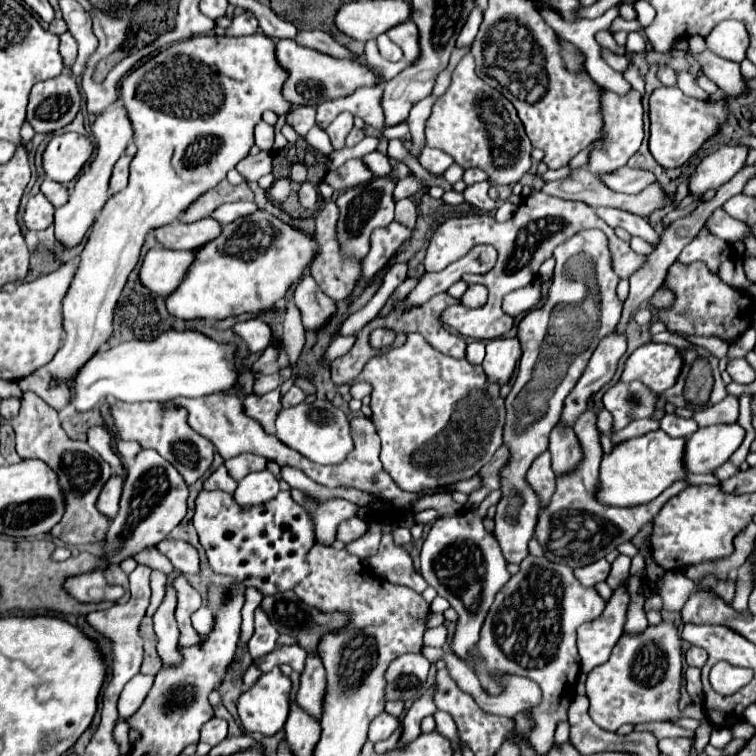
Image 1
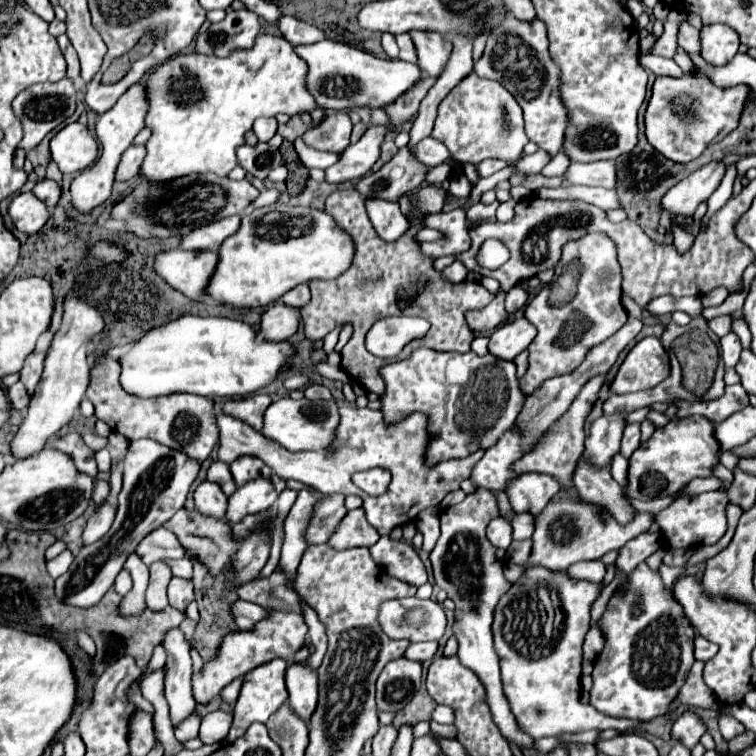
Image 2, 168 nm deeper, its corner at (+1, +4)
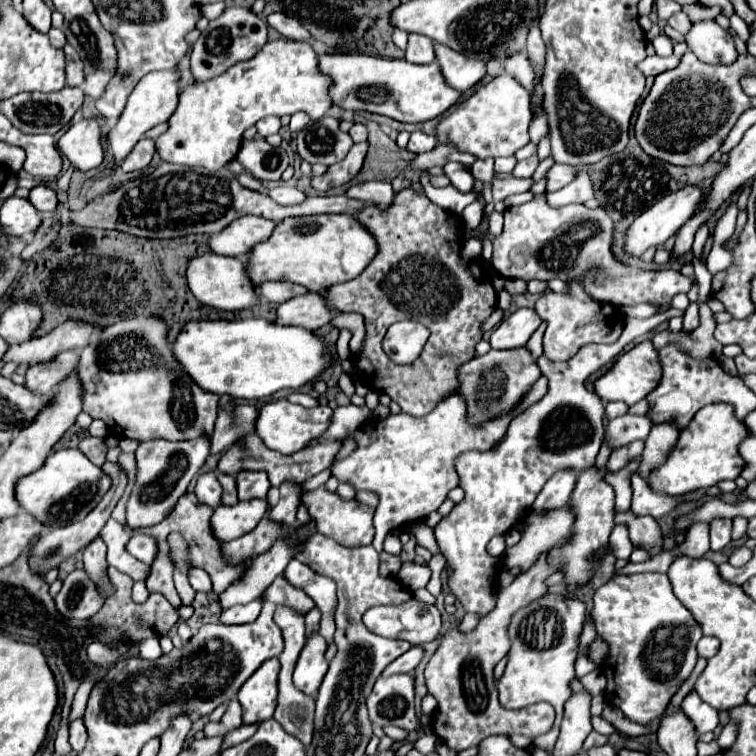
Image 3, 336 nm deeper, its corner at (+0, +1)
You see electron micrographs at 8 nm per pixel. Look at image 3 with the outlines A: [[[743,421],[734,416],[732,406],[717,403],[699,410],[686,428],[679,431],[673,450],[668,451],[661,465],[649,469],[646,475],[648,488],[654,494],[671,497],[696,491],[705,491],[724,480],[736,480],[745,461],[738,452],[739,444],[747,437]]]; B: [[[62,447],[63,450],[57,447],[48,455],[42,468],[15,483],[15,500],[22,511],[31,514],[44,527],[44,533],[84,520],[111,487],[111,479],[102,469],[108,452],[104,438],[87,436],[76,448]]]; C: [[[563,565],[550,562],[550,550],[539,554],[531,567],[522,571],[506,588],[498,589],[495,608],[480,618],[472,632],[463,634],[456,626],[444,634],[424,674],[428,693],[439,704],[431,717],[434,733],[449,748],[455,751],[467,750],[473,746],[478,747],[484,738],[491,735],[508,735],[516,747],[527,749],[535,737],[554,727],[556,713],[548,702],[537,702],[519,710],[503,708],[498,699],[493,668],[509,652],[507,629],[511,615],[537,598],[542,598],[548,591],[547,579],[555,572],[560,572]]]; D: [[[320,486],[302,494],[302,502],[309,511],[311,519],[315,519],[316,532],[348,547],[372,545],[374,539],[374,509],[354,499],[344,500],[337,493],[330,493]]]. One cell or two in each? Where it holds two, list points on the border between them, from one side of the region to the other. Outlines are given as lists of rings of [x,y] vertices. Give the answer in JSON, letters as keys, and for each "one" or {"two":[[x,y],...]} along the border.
{"A":"one","B":{"two":[[76,448],[91,462],[101,467]]},"C":"one","D":"one"}

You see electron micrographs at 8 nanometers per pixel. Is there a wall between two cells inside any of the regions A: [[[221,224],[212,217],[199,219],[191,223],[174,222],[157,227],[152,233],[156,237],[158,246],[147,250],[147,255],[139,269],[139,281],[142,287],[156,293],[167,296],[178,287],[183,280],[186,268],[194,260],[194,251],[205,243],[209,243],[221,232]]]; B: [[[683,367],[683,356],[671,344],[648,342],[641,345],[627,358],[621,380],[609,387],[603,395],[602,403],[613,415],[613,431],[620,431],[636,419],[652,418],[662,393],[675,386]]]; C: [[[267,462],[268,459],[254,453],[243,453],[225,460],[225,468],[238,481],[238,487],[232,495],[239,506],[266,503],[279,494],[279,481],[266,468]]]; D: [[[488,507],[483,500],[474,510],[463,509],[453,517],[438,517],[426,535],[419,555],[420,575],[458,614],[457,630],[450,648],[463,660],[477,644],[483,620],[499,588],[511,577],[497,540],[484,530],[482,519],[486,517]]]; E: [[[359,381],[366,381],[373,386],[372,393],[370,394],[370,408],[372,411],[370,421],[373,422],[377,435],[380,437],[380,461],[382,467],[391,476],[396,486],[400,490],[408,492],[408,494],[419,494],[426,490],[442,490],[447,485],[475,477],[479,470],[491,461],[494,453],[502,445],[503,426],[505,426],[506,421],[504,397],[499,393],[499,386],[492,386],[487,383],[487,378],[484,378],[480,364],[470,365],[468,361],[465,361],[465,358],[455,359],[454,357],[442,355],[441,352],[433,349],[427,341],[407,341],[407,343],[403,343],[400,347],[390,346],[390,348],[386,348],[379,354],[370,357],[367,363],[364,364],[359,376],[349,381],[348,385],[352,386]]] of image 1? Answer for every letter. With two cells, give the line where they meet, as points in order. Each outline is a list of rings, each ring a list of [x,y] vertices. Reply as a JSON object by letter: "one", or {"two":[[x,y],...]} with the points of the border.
{"A":{"two":[[158,246],[191,250],[193,252]]},"B":{"two":[[621,380],[640,381],[659,397]]},"C":{"two":[[266,468],[254,470],[238,481]]},"D":"one","E":"one"}

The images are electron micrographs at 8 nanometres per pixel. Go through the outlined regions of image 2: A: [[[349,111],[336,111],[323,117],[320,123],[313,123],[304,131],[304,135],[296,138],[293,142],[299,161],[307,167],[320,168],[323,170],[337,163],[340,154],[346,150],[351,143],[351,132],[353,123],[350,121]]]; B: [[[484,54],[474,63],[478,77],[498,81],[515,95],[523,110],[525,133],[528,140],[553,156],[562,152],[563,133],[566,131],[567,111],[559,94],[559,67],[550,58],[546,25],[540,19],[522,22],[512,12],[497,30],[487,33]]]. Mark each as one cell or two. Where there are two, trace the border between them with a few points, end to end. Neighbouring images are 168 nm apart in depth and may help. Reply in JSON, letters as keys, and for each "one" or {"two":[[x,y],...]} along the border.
{"A":{"two":[[301,137],[302,141],[312,148],[339,154]]},"B":"one"}

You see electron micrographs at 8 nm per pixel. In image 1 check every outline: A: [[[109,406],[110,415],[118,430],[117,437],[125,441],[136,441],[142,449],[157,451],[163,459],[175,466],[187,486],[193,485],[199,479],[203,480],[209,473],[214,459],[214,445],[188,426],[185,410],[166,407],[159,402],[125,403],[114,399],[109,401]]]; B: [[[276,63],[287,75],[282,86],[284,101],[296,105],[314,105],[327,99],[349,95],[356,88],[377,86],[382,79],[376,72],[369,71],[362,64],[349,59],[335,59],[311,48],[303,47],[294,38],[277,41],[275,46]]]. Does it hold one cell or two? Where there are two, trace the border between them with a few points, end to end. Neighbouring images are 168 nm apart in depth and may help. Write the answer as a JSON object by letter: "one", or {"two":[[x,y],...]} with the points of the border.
{"A":"one","B":"one"}

